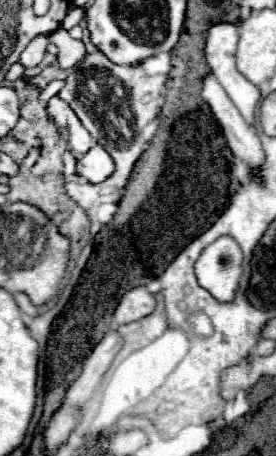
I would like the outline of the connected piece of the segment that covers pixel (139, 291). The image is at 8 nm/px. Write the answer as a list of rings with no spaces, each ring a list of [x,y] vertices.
[[[142,286],[132,288],[120,298],[120,302],[114,310],[114,324],[136,322],[136,320],[152,314],[154,306],[156,306],[156,300],[146,288],[142,288]]]

